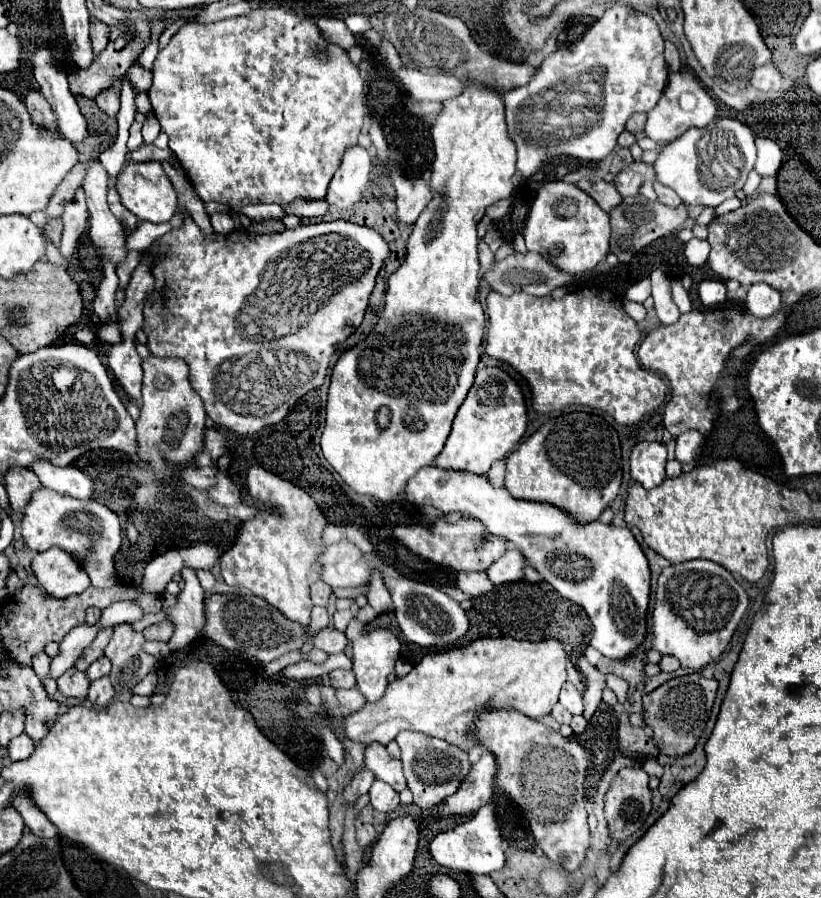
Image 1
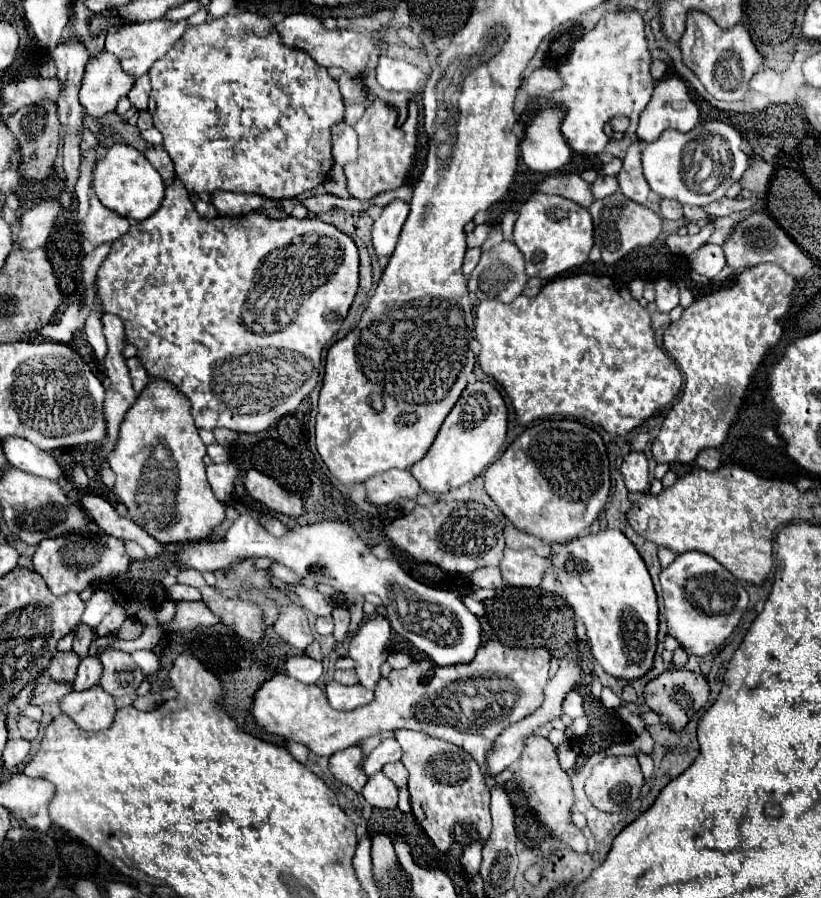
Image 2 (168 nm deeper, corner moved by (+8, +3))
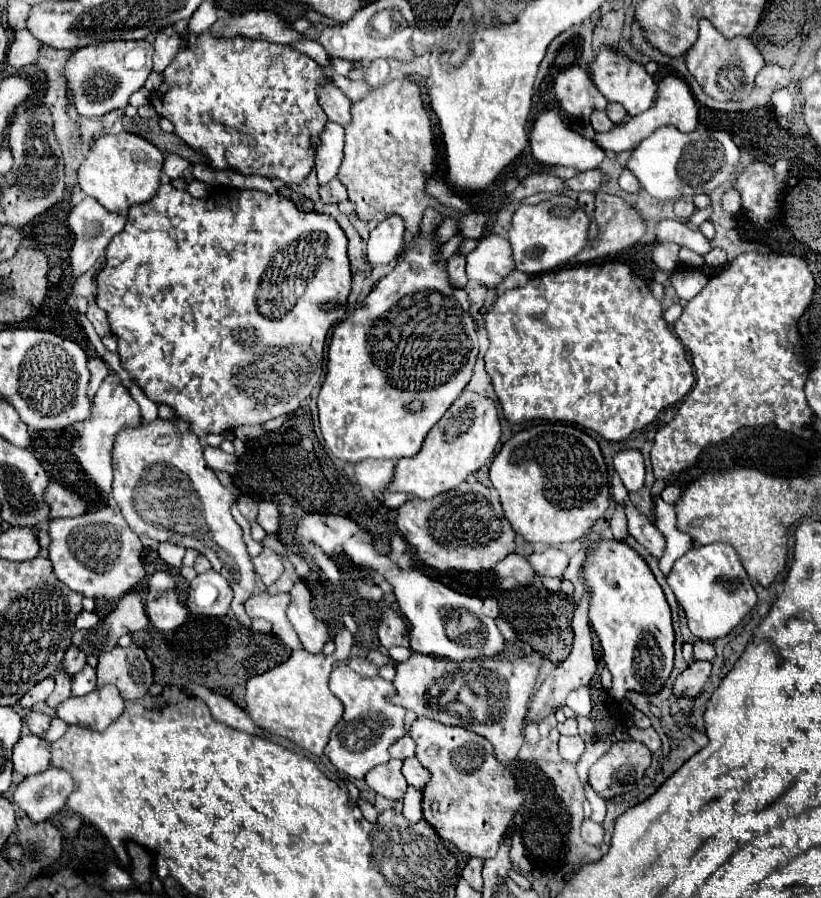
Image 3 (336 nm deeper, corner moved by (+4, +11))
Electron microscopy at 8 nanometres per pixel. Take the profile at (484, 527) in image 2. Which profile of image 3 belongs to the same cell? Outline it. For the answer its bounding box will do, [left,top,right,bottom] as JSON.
[396,483,514,571]

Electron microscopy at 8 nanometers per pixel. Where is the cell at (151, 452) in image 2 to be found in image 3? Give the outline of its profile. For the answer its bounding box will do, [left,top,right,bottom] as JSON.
[112,419,256,627]

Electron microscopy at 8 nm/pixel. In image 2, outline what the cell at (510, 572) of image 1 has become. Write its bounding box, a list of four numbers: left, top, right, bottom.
[500,545,552,587]

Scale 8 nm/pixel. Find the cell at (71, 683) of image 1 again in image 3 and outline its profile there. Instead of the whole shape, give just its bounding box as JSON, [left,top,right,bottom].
[20,677,54,709]

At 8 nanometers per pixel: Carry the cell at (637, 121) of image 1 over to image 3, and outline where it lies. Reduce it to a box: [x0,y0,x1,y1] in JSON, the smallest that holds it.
[606,103,628,125]

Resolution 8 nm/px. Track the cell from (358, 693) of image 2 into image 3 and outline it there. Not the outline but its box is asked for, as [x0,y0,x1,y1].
[324,665,404,779]

